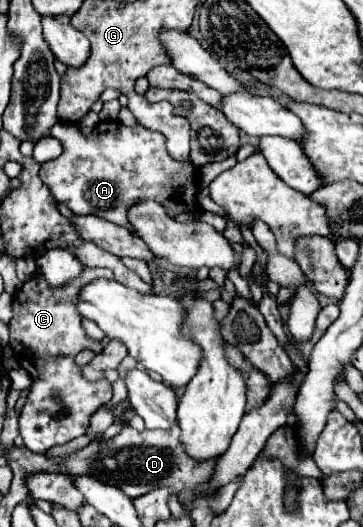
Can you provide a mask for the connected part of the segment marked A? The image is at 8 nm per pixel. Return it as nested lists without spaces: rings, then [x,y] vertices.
[[[102,122],[90,136],[82,136],[76,126],[54,124],[52,136],[62,140],[64,152],[40,166],[40,178],[52,196],[74,214],[96,214],[114,224],[130,228],[126,208],[134,200],[150,198],[170,208],[170,216],[196,206],[196,172],[192,164],[178,164],[164,146],[164,136],[146,128],[130,128],[120,122]]]

